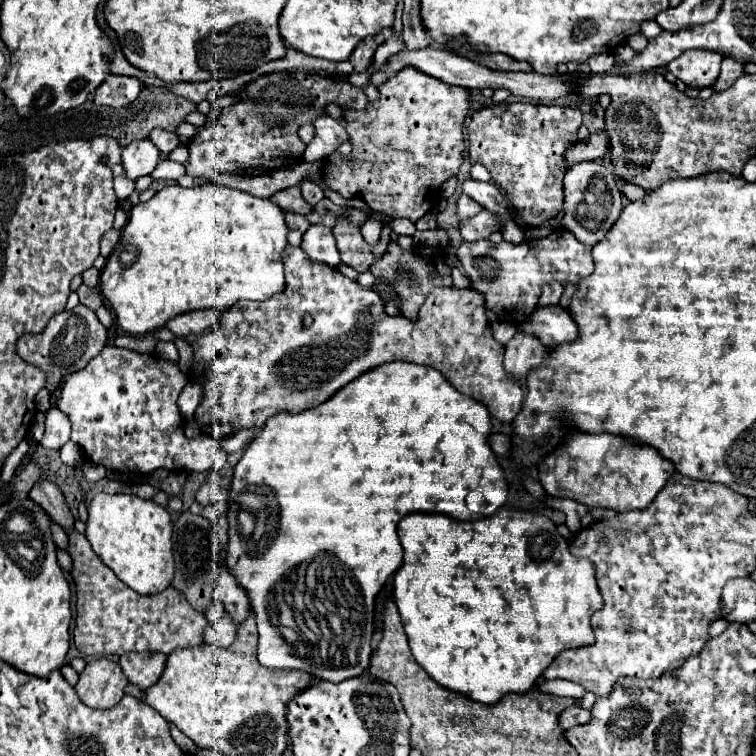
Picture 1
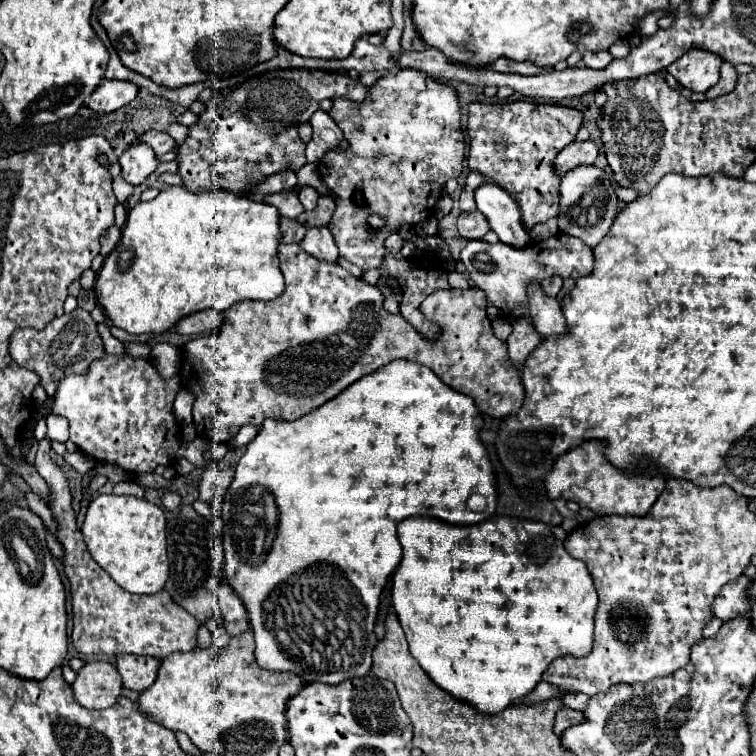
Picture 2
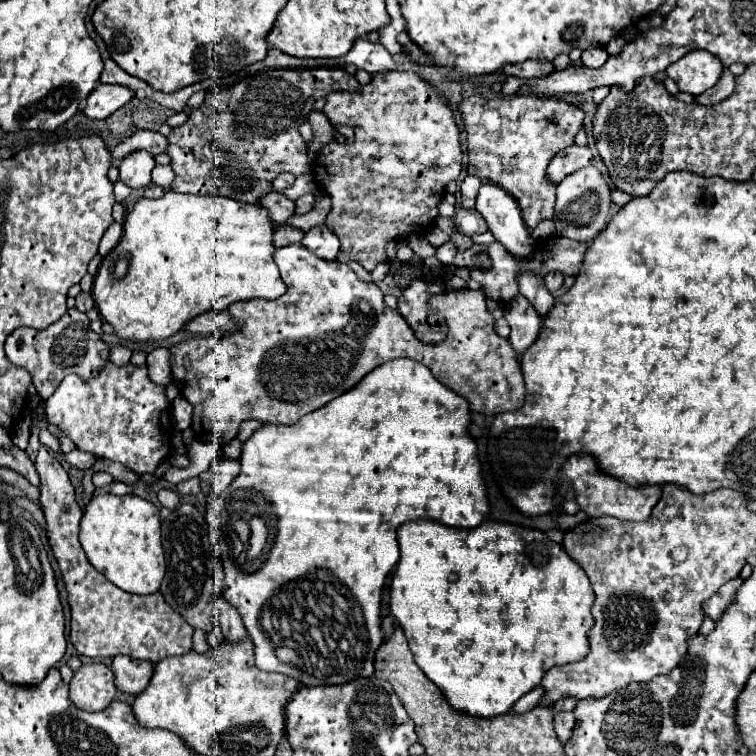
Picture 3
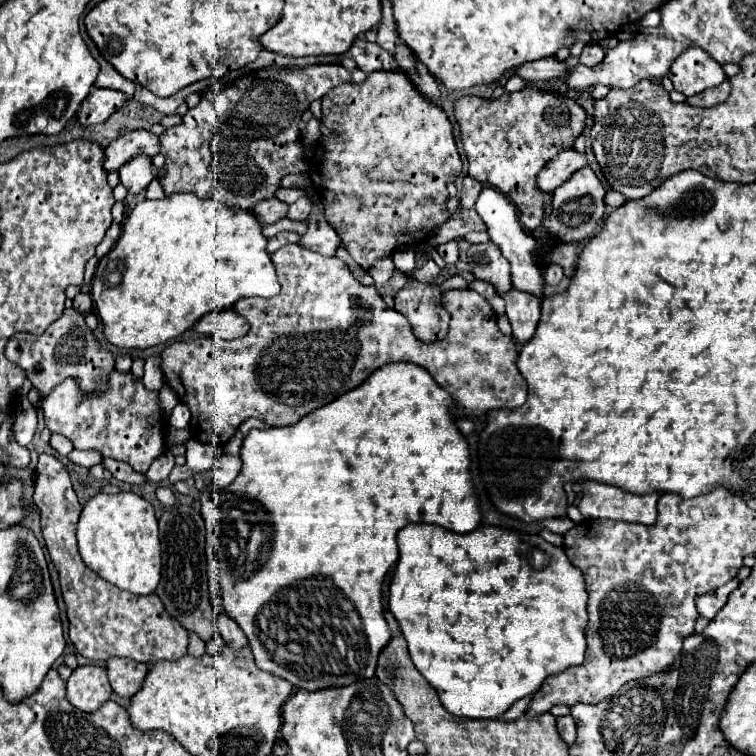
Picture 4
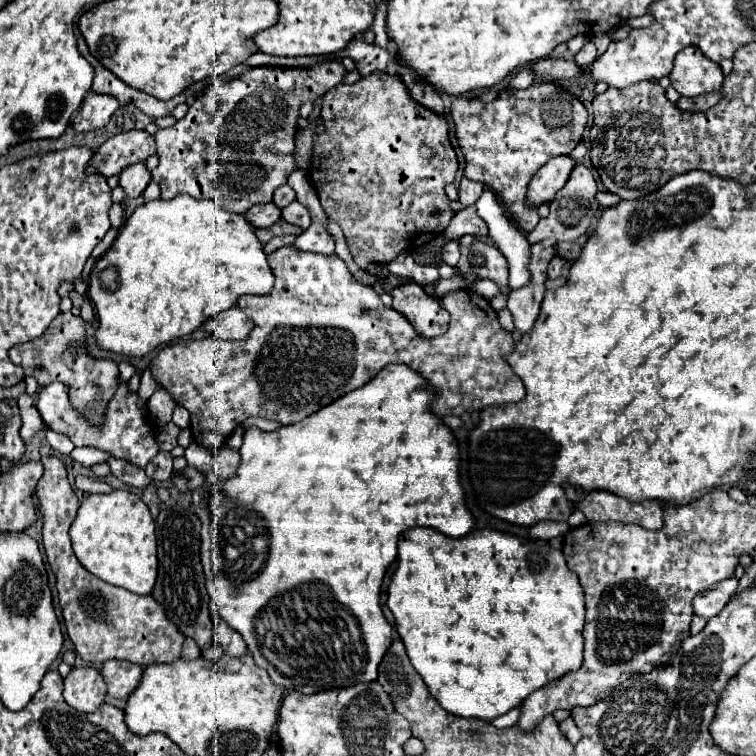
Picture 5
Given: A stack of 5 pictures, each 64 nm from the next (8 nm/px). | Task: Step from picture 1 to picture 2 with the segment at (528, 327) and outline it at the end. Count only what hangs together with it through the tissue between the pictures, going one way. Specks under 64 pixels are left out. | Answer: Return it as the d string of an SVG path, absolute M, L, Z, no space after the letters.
M532 284L532 296L528 296L528 308L534 318L534 326L540 336L558 336L566 332L566 320L556 298L548 298L540 284Z

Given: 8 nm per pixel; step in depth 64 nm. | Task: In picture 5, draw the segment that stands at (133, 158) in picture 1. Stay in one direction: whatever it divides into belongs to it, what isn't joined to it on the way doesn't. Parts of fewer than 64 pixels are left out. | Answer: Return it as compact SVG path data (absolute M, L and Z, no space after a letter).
M142 162L124 168L124 172L120 174L120 186L128 198L138 198L148 186L148 182L150 182L150 172Z

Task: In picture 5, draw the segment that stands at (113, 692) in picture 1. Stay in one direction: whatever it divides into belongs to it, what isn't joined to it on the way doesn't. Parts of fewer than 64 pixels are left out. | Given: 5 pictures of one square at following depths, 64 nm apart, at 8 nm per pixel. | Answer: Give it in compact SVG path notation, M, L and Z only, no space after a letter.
M72 668L64 678L64 700L78 712L96 712L106 698L106 684L96 668Z

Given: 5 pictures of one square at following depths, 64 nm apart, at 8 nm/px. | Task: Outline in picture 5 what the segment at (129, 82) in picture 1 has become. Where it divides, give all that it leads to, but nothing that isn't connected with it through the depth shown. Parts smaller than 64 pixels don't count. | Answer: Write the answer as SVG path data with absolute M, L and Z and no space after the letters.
M88 92L84 96L84 102L80 104L76 116L72 116L72 128L76 132L90 132L104 128L110 120L110 116L116 112L118 100L112 96L100 96L94 92Z

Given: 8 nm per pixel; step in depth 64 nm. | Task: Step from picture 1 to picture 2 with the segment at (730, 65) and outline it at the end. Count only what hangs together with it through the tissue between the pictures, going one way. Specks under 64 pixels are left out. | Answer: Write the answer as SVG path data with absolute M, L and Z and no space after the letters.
M724 62L722 68L720 68L720 80L718 80L716 86L712 86L712 88L706 92L706 100L708 100L708 98L712 100L712 98L718 98L718 96L722 96L722 94L732 92L732 88L736 86L736 78L738 78L738 74L736 74L734 66L728 64L728 62Z

